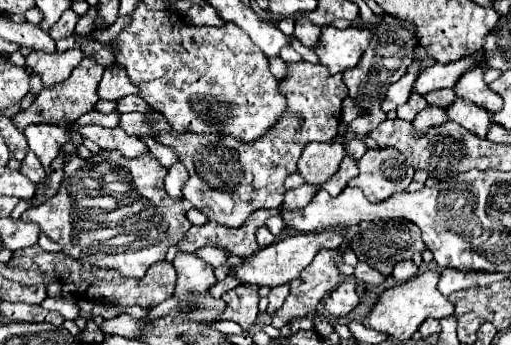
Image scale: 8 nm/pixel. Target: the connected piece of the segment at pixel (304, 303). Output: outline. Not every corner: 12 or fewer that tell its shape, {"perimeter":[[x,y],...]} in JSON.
{"perimeter":[[321,251],[295,281],[271,325],[315,313],[343,281],[339,251]]}

